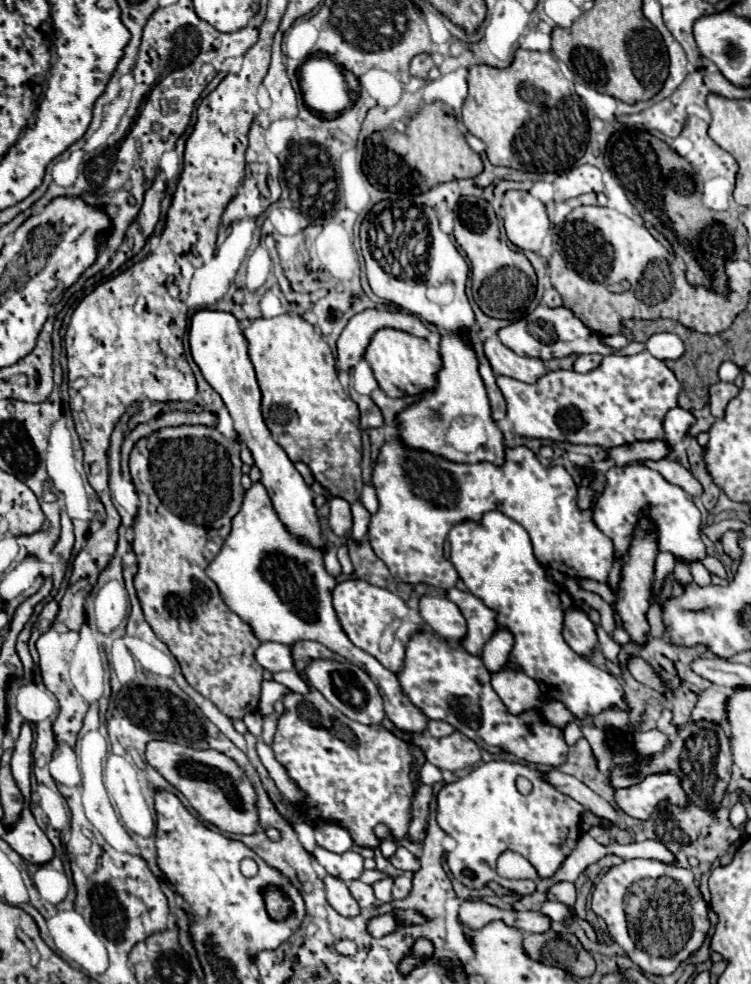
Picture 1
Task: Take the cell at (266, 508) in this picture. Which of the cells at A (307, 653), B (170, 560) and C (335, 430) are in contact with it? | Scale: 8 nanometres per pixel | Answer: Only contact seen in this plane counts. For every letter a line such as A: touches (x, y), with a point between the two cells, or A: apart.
A: touches (317, 642)
B: touches (217, 585)
C: apart

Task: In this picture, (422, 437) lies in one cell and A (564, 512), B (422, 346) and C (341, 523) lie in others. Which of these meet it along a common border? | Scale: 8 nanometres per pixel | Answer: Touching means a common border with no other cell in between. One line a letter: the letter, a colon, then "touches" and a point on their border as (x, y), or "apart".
A: touches (448, 458)
B: touches (436, 374)
C: apart

